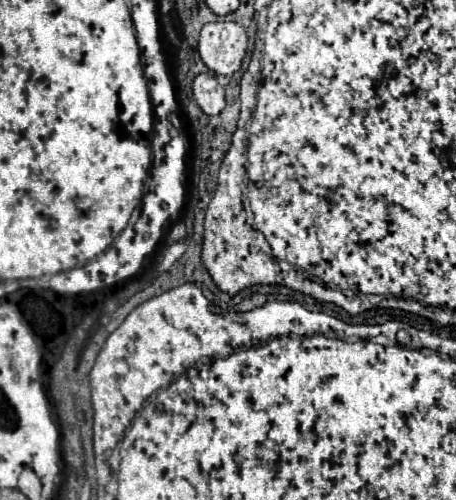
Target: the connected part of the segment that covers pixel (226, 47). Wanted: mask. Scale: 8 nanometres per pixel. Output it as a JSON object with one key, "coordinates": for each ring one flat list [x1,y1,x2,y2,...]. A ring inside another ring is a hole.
{"coordinates":[[235,21,207,23,199,37,201,61,217,75,231,77,247,55,247,31]]}

